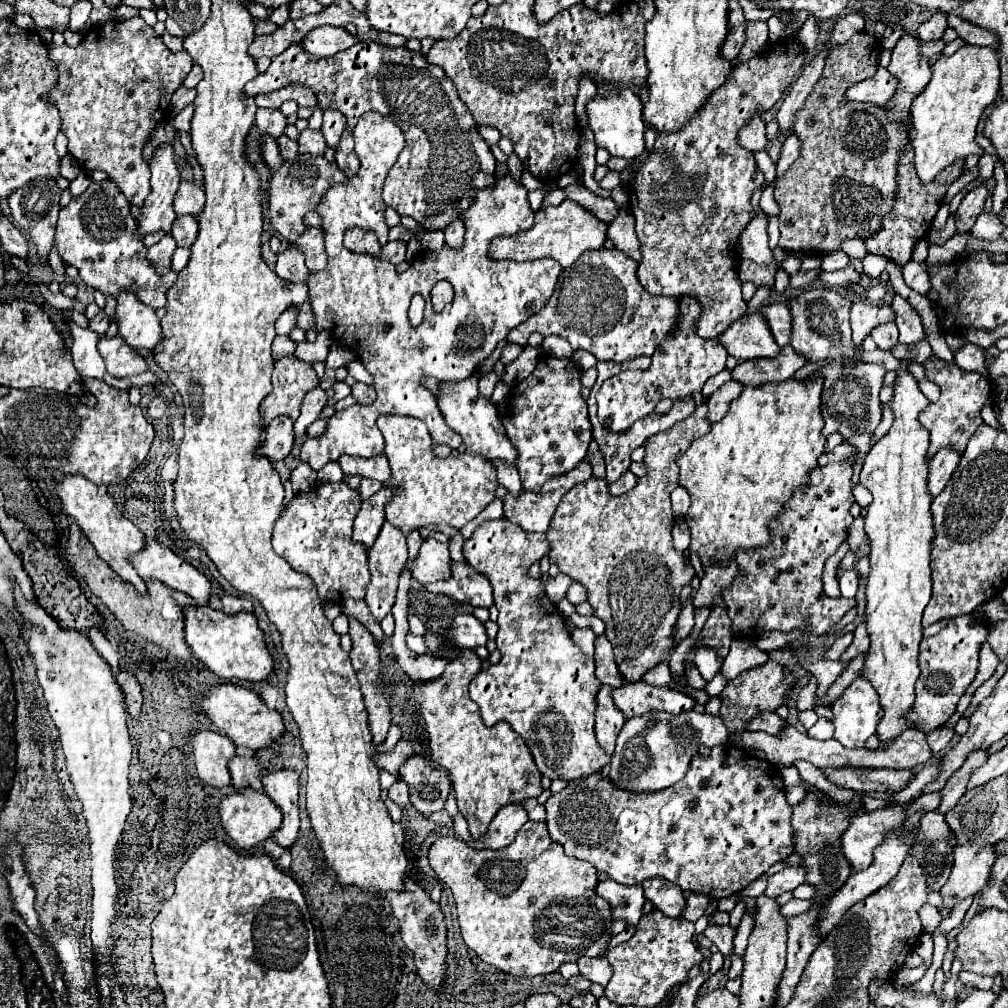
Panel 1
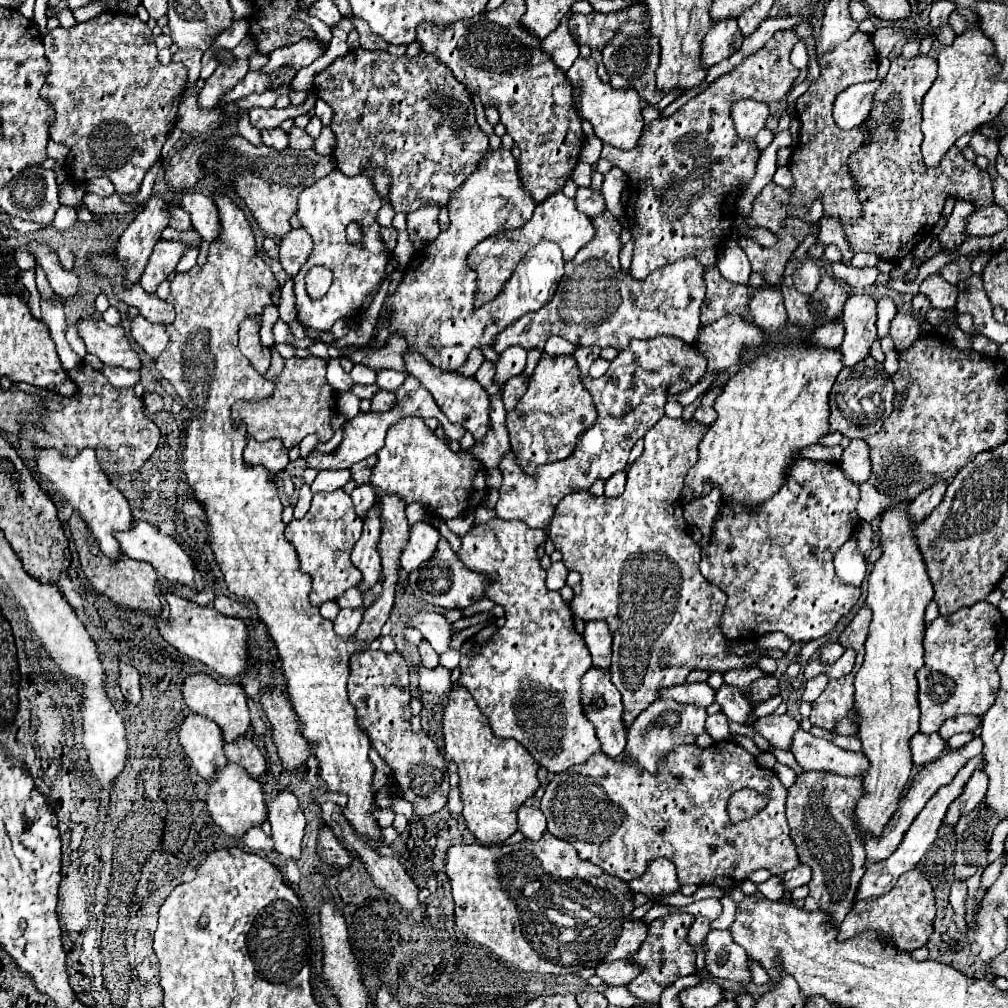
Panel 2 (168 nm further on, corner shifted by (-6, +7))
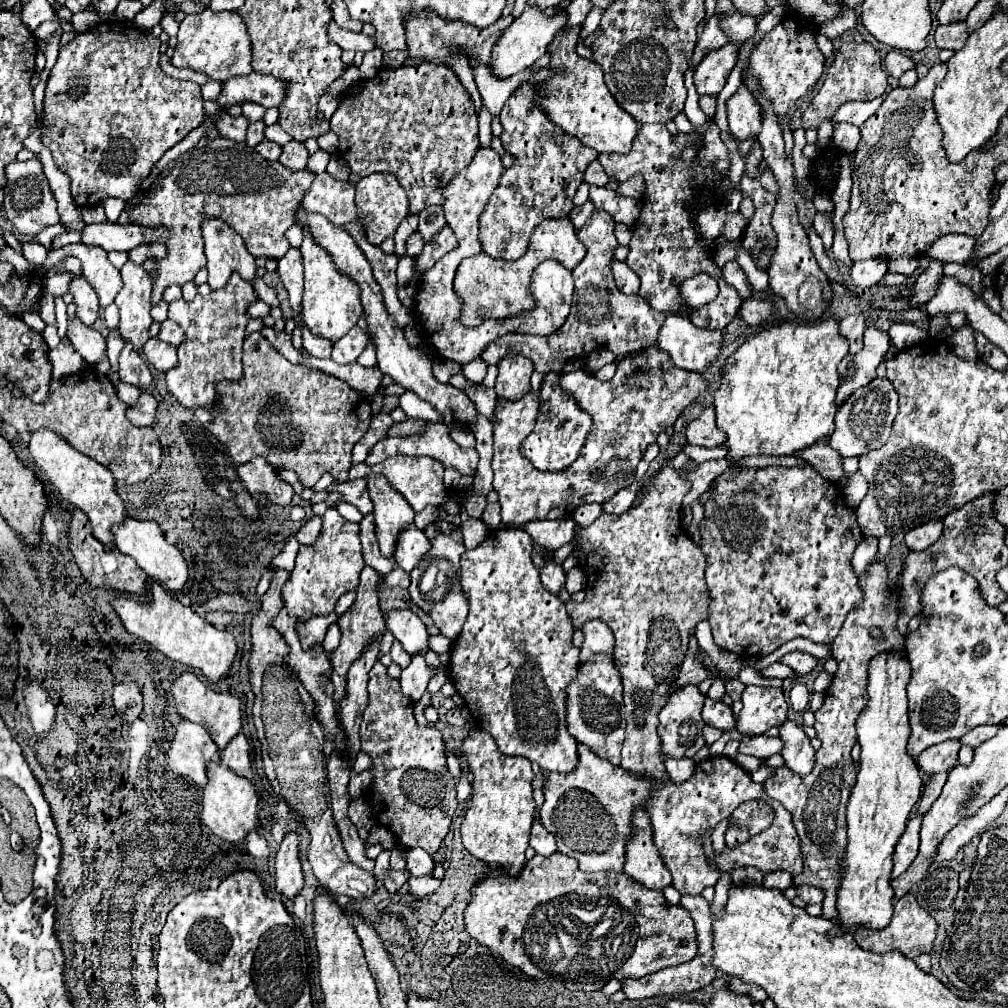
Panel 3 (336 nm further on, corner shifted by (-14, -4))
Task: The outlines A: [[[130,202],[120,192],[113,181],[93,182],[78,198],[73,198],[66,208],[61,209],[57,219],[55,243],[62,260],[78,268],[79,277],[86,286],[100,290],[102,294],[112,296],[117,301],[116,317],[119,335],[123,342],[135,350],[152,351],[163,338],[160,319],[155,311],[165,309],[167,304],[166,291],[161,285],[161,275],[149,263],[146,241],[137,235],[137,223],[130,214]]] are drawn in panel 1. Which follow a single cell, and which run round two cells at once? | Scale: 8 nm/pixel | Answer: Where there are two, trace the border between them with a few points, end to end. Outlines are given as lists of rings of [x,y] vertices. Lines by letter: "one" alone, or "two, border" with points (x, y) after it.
A: two, border (115, 298), (123, 290), (130, 291), (155, 310)

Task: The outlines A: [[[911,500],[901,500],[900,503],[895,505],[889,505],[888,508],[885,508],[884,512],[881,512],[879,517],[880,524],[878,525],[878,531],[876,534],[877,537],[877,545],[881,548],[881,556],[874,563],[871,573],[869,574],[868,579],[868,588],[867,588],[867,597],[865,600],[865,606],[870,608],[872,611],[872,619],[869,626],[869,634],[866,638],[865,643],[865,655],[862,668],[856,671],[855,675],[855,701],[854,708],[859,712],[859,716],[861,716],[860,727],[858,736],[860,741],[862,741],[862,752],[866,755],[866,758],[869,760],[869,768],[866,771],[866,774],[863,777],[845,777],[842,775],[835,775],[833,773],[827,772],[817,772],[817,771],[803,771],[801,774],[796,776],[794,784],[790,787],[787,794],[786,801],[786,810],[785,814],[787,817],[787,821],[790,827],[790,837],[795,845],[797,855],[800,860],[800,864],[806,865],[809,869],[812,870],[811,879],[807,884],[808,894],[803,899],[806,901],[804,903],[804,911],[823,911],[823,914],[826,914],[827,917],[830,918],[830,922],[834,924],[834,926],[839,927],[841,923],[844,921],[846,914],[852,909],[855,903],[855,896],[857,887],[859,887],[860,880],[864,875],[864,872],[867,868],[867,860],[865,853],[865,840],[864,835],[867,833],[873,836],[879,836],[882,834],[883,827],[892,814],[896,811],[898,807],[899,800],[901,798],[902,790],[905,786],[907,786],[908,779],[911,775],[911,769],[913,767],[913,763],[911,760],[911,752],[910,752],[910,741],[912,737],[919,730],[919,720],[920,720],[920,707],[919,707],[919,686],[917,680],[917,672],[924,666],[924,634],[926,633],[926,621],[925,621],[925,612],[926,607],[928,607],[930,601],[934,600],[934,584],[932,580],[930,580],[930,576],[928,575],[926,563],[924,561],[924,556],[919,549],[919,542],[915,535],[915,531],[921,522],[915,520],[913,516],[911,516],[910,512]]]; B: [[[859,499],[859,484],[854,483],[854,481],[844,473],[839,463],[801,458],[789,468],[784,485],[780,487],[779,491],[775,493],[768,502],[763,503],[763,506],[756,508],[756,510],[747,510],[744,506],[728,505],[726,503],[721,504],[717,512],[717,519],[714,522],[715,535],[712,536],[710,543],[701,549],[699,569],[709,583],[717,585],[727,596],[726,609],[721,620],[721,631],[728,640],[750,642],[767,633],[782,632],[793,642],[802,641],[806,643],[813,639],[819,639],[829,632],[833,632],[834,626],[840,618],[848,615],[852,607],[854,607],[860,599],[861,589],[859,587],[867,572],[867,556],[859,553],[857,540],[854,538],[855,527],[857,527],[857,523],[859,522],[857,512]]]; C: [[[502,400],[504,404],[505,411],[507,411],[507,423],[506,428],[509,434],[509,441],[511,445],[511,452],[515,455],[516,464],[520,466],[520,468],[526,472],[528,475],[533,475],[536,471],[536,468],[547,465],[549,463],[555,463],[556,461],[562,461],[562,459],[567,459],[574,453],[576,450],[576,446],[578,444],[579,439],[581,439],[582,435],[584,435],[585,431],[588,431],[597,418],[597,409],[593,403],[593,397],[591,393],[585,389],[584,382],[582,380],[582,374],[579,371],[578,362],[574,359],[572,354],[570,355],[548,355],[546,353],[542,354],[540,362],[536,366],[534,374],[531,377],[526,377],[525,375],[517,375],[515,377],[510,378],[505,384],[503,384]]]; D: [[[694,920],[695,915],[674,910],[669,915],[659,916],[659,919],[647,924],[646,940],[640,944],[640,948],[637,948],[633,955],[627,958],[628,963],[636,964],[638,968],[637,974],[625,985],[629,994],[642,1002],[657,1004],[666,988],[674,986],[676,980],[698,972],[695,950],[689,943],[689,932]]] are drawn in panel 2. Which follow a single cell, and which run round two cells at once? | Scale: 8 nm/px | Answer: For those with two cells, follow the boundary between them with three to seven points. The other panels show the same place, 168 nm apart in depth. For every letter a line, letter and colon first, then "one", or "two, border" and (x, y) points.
A: two, border (861, 778), (865, 792), (855, 807), (855, 819), (863, 835)
B: two, border (853, 537), (849, 538), (833, 555), (832, 564), (835, 574), (841, 580), (858, 587)
C: two, border (529, 378), (526, 390), (513, 408), (507, 412)
D: one

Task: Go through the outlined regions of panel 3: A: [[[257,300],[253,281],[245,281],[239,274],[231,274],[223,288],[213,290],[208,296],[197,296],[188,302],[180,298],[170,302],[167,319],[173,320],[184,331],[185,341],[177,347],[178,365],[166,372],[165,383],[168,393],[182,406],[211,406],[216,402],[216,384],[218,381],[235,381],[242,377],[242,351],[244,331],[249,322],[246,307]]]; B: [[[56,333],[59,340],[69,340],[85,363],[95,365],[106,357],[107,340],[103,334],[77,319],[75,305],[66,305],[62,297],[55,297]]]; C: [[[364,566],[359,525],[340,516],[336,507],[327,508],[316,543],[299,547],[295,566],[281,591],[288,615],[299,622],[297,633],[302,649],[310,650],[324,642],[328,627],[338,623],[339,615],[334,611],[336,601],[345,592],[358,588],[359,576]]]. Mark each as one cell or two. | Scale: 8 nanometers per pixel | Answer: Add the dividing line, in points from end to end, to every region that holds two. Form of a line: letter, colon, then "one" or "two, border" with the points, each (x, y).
A: one
B: two, border (68, 306), (66, 310), (66, 338)
C: two, border (333, 611), (312, 615), (305, 622), (299, 623)

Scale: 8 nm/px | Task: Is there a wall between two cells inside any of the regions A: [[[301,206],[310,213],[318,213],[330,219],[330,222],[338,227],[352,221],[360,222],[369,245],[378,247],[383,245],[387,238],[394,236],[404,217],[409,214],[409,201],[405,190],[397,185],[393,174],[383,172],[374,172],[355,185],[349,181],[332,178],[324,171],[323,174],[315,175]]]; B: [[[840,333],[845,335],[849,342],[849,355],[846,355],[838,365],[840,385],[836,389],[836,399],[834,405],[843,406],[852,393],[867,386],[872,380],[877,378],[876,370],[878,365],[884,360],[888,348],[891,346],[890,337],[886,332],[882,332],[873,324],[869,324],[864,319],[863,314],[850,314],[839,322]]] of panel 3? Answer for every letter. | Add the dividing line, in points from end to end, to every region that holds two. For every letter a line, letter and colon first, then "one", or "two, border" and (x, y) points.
A: two, border (355, 185), (354, 202), (356, 216), (359, 221)
B: two, border (867, 323), (862, 338), (863, 345), (856, 353), (849, 354)

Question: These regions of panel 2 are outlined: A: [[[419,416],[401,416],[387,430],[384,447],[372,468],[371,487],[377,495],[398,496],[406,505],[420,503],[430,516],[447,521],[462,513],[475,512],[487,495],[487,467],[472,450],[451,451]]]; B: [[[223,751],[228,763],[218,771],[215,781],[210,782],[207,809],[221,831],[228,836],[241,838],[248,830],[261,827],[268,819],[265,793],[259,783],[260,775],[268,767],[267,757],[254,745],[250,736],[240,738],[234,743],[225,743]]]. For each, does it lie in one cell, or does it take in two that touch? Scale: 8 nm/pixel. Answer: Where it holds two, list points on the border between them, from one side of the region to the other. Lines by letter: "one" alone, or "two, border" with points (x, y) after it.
A: one
B: two, border (228, 762), (240, 765), (258, 780)

